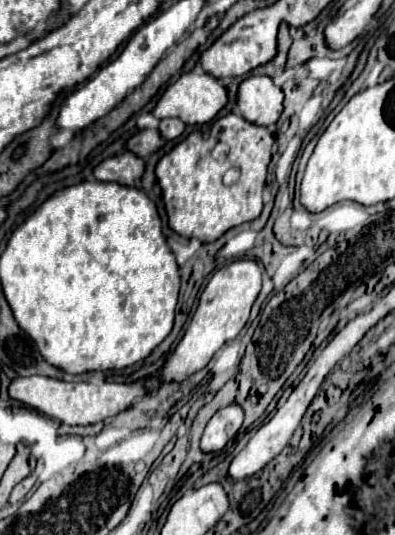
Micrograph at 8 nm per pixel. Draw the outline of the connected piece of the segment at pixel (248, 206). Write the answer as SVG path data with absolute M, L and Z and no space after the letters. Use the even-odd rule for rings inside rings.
M237 107L230 115L212 123L208 137L202 137L200 131L192 131L156 165L170 227L184 237L196 237L202 243L210 243L220 239L228 229L258 219L262 213L262 193L272 161L272 147L274 135L266 127L246 121ZM220 141L228 145L224 163L218 163L212 157L212 149ZM230 167L240 169L240 179L228 187L222 183L222 177Z

